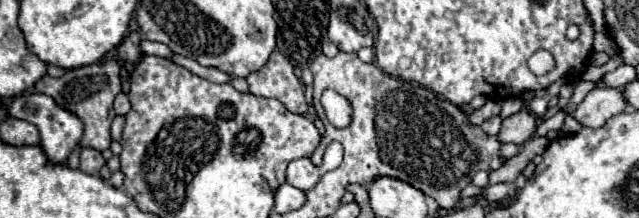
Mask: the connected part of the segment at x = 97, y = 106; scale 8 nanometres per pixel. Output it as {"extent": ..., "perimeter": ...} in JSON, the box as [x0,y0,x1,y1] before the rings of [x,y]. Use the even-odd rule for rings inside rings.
{"extent":[34,60,120,152],"perimeter":[[[102,60],[90,66],[80,66],[68,70],[62,78],[44,76],[34,86],[34,92],[42,92],[52,96],[60,106],[72,110],[84,122],[84,136],[82,146],[96,148],[100,152],[110,148],[110,126],[114,120],[114,98],[120,94],[120,66],[116,60]]]}

